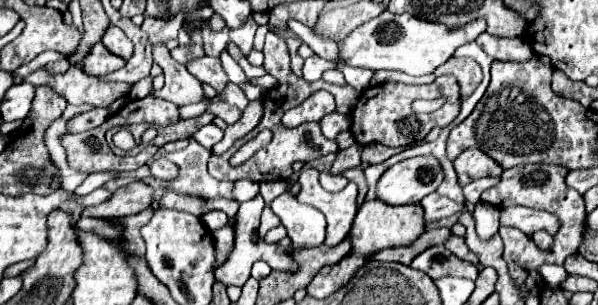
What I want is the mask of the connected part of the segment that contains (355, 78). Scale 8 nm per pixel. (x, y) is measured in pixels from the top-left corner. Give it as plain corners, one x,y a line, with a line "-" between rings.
344,65
338,69
344,73
348,85
352,85
358,91
364,91
372,79
372,71
368,71
368,69
356,69
356,67
344,67

